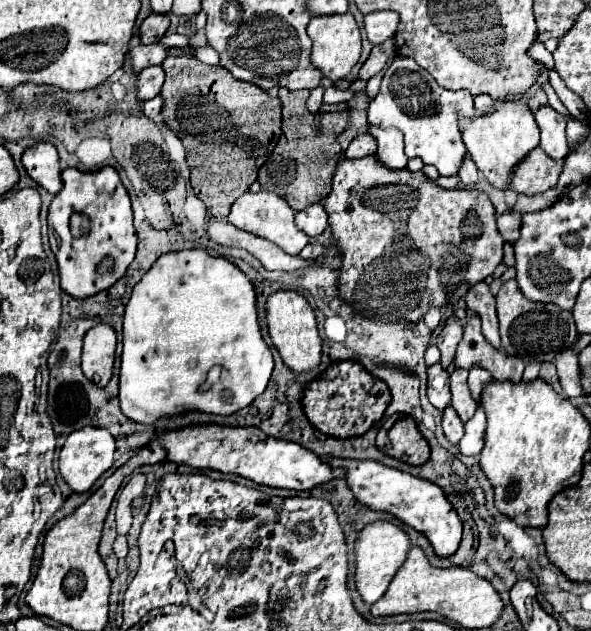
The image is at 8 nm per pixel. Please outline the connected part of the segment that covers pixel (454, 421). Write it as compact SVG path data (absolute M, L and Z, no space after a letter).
M446 407L442 411L442 429L444 429L446 439L452 445L458 445L462 433L464 433L464 427L462 427L462 421L460 421L458 413L454 413L454 407Z

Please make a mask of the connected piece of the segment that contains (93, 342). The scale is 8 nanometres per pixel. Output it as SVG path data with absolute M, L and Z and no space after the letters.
M108 323L92 327L84 337L82 349L82 371L94 385L106 387L112 377L116 353L116 333Z

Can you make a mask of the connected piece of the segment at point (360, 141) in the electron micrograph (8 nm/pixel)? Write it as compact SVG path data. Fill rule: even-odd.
M362 133L362 135L358 135L358 137L354 137L354 139L350 141L350 145L348 145L348 149L344 151L344 155L358 159L358 157L374 155L374 153L376 153L376 147L378 147L376 139L374 139L370 133Z

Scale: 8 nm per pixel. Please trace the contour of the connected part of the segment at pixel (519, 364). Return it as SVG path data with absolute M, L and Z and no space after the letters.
M476 315L464 327L464 337L458 343L454 363L456 367L462 367L462 369L470 369L472 365L484 367L492 373L494 379L500 379L500 381L520 381L524 371L522 359L510 357L504 351L494 349L490 341L482 337L480 321Z

